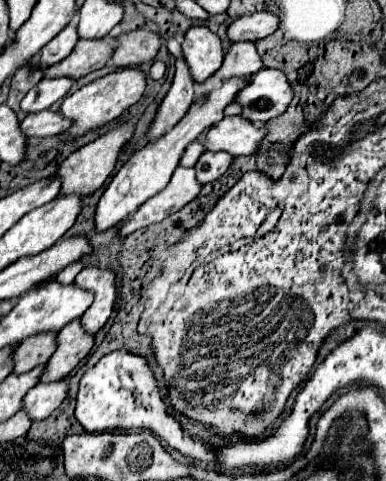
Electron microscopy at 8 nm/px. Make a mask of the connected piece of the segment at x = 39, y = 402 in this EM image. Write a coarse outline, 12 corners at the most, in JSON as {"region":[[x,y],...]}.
{"region":[[65,379],[39,383],[21,411],[33,423],[47,419],[67,395]]}

